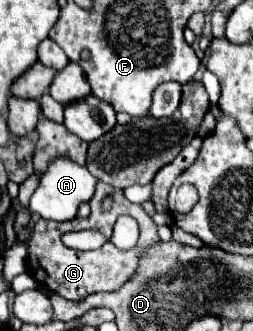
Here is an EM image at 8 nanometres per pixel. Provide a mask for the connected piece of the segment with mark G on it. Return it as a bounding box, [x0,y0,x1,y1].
[27,182,161,300]

